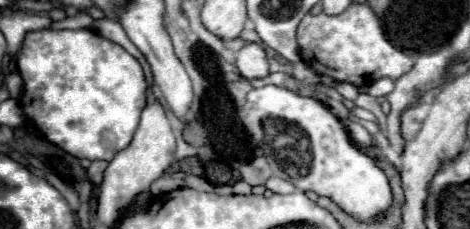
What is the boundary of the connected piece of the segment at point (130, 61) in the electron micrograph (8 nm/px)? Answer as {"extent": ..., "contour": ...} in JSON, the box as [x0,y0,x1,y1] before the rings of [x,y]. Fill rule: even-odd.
{"extent":[18,30,146,162],"contour":[[[38,30],[28,32],[18,56],[18,70],[24,78],[24,94],[20,98],[22,110],[40,132],[64,152],[76,158],[110,162],[122,148],[126,148],[138,128],[142,108],[146,106],[144,70],[140,62],[122,46],[102,38],[94,30]]]}

